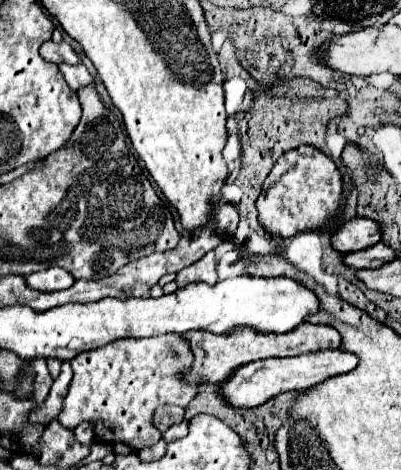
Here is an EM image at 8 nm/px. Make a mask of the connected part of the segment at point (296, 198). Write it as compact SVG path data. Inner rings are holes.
M302 145L292 151L294 165L282 173L282 177L272 183L264 195L256 199L256 211L260 225L274 237L286 239L300 231L322 229L328 221L338 217L344 195L344 181L334 165L322 151Z

